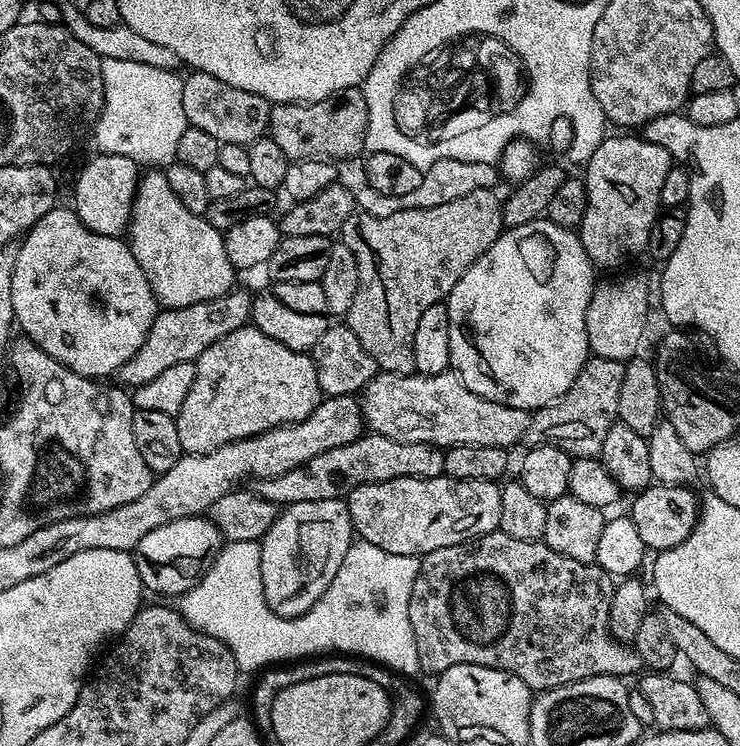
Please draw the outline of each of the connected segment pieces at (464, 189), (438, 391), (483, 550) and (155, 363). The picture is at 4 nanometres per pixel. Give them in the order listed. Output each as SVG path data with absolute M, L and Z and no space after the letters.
M446 158L434 162L434 166L423 169L424 177L421 184L410 194L391 196L390 194L378 194L378 190L365 186L356 190L355 207L359 211L370 214L374 218L386 218L389 214L398 214L403 208L425 208L426 206L442 206L442 202L454 202L454 198L462 198L465 194L471 194L473 190L495 189L498 179L497 165L486 162L466 162Z
M452 370L433 376L399 376L377 371L359 402L368 432L377 432L403 444L435 444L443 449L473 444L511 449L512 444L523 441L528 434L529 413L525 409L502 406L474 394Z
M499 530L467 540L458 546L442 546L442 550L434 550L420 560L420 569L414 578L414 586L408 603L410 626L414 630L414 642L418 646L418 662L425 673L428 671L432 672L431 674L445 672L450 670L450 666L459 664L490 666L522 678L522 682L526 682L526 686L536 694L549 692L551 688L566 686L570 682L582 682L586 678L595 676L629 678L628 676L634 675L636 671L641 671L642 665L635 647L612 636L610 606L613 587L613 577L594 562L590 564L574 562L574 558L566 558L566 554L558 554L550 550L550 546L546 546L539 540L522 542L522 538L510 538L510 534Z
M233 290L225 296L219 296L206 302L198 302L194 306L181 308L164 308L157 311L154 322L146 334L146 342L124 365L121 366L118 379L125 389L131 390L152 381L162 370L169 366L178 366L178 362L194 362L206 350L206 346L214 346L218 338L230 334L234 330L245 327L252 314L252 296L249 293Z

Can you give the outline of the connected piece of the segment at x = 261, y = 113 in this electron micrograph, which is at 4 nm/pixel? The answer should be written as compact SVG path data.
M189 71L183 77L182 109L191 127L210 134L218 143L243 144L245 146L259 140L268 132L268 119L272 113L270 102L250 90L238 90L205 72Z

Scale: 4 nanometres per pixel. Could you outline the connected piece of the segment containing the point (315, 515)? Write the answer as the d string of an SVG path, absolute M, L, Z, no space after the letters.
M343 499L287 505L277 515L274 526L266 530L264 539L260 541L262 590L266 594L270 610L274 610L276 616L287 620L306 614L306 610L310 610L310 606L314 606L314 602L318 602L318 598L326 594L326 586L334 582L334 574L338 574L338 566L342 566L342 558L346 558L346 550L353 542L352 519Z

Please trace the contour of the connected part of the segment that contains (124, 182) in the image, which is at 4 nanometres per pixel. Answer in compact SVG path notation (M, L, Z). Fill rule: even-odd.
M101 152L94 156L81 166L72 188L71 203L76 217L94 230L94 234L123 237L128 231L128 221L132 219L132 203L136 197L136 184L142 175L141 165L120 154Z

